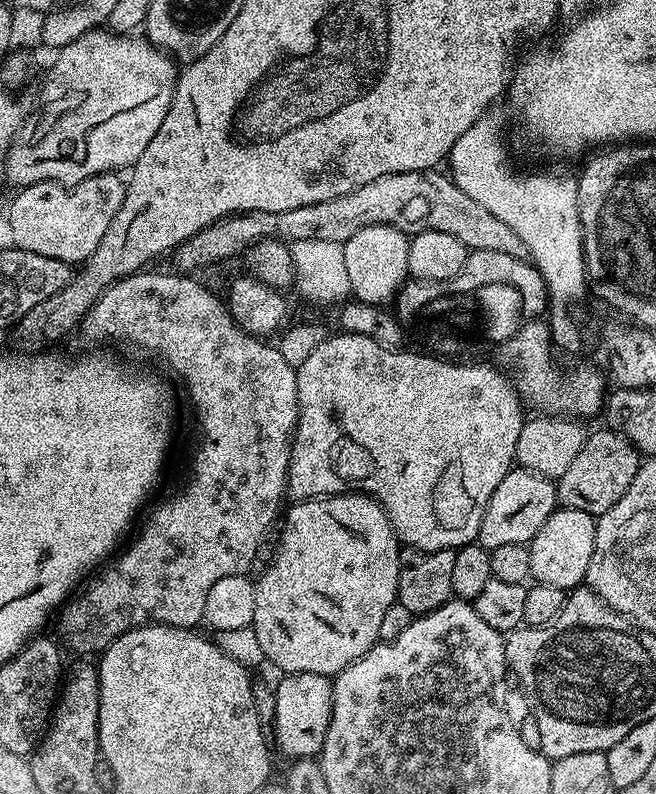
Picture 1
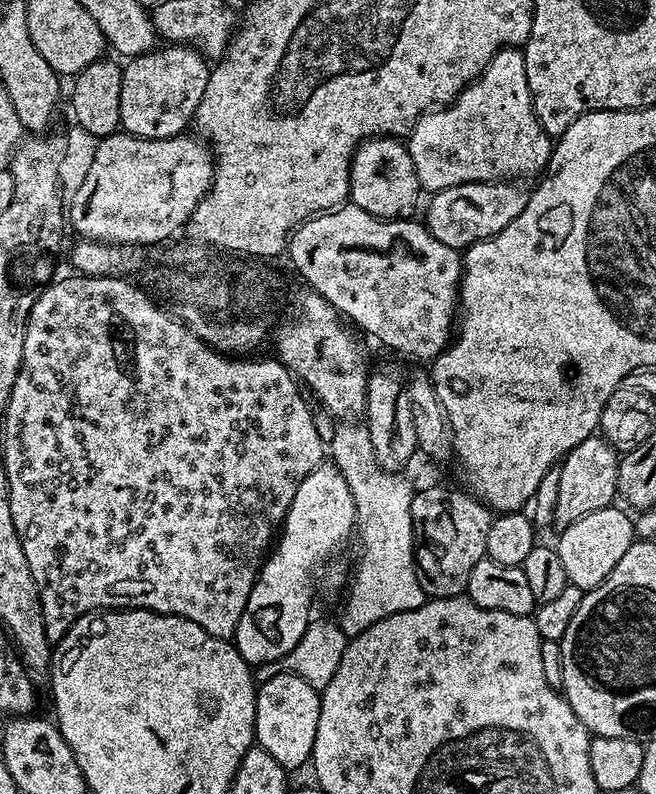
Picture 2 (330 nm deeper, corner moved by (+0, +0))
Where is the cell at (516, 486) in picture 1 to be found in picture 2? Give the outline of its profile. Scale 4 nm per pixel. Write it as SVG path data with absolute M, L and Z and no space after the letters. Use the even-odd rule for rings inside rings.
M593 434L586 438L574 450L570 450L559 465L562 478L558 481L558 506L554 506L552 524L563 530L578 522L578 518L586 518L586 514L594 514L594 510L613 507L617 499L616 483L618 482L618 453L603 435Z

